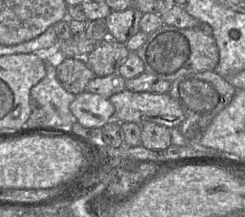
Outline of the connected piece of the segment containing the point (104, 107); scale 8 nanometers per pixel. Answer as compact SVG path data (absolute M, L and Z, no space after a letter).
M88 91L75 96L70 111L84 127L101 129L114 120L115 108L108 98Z

